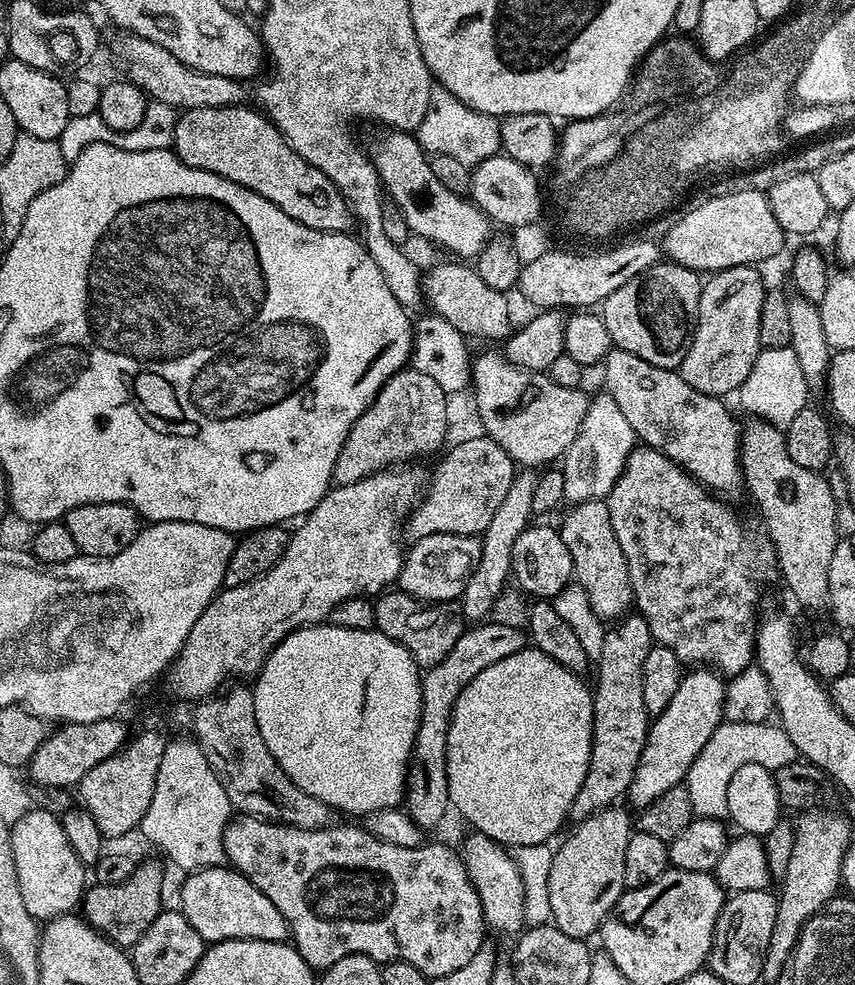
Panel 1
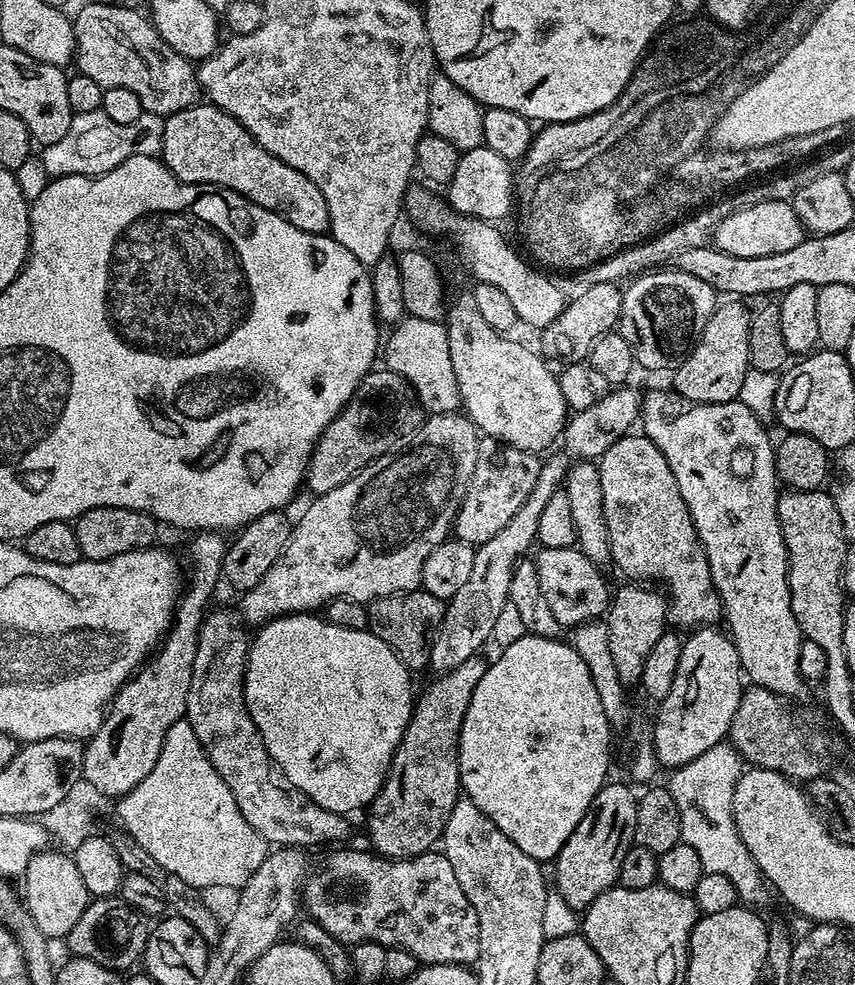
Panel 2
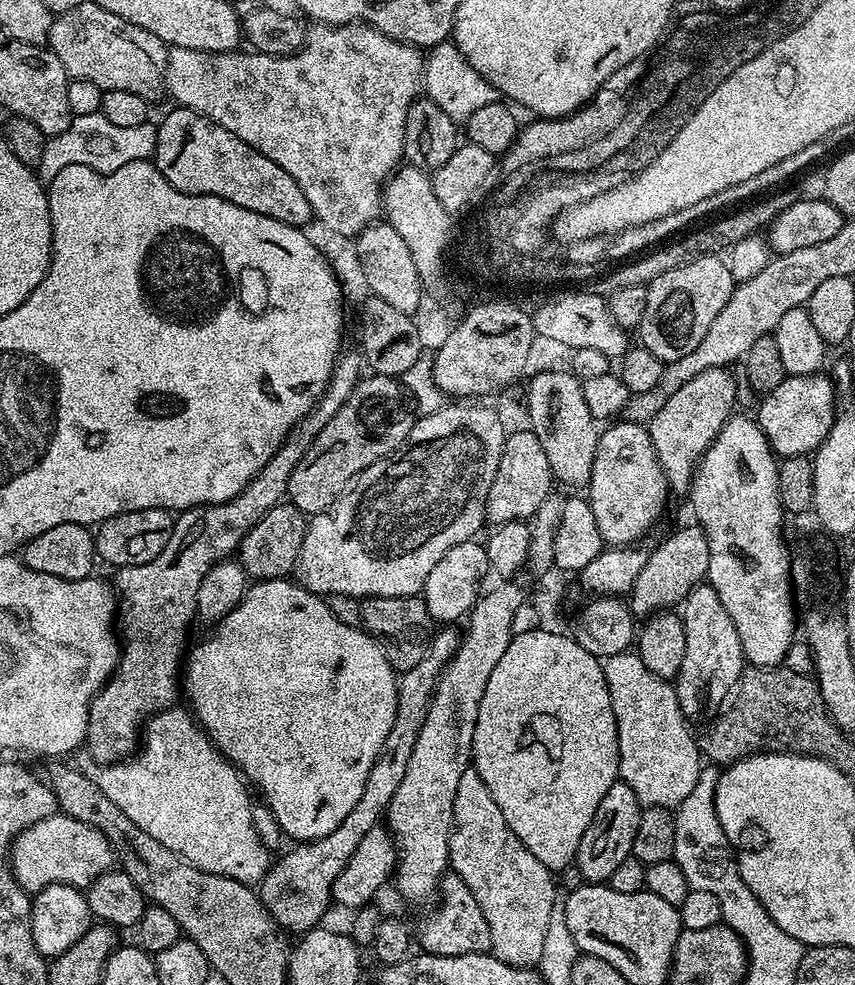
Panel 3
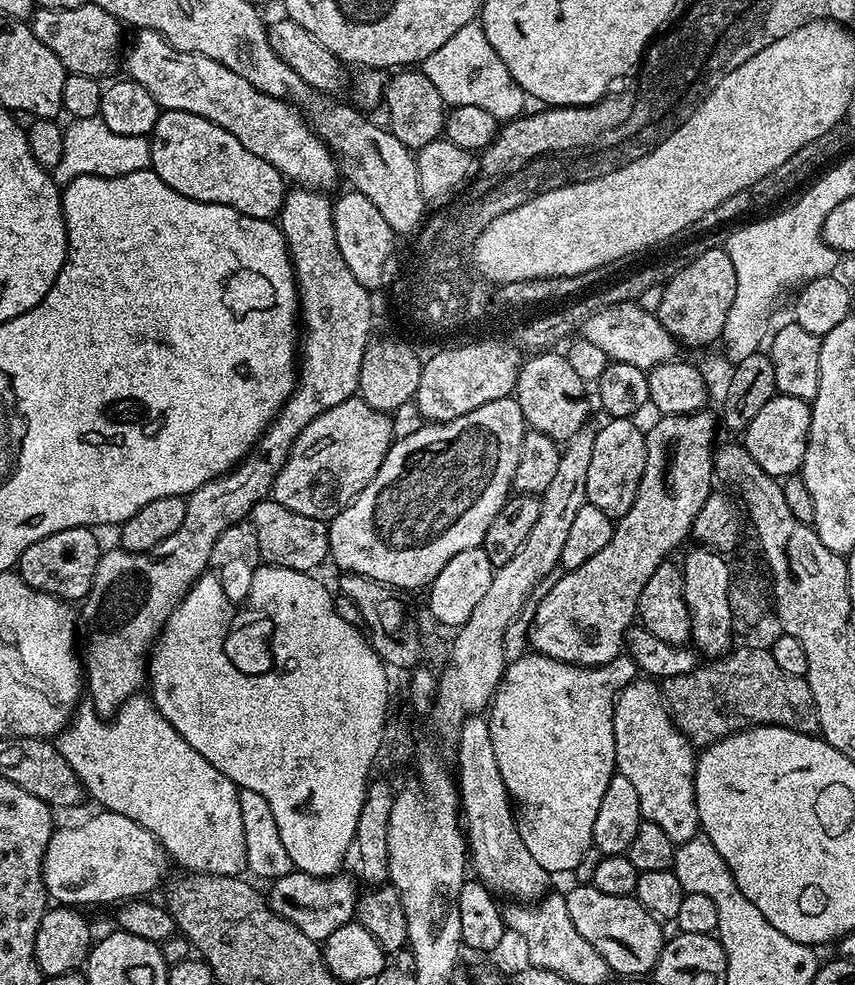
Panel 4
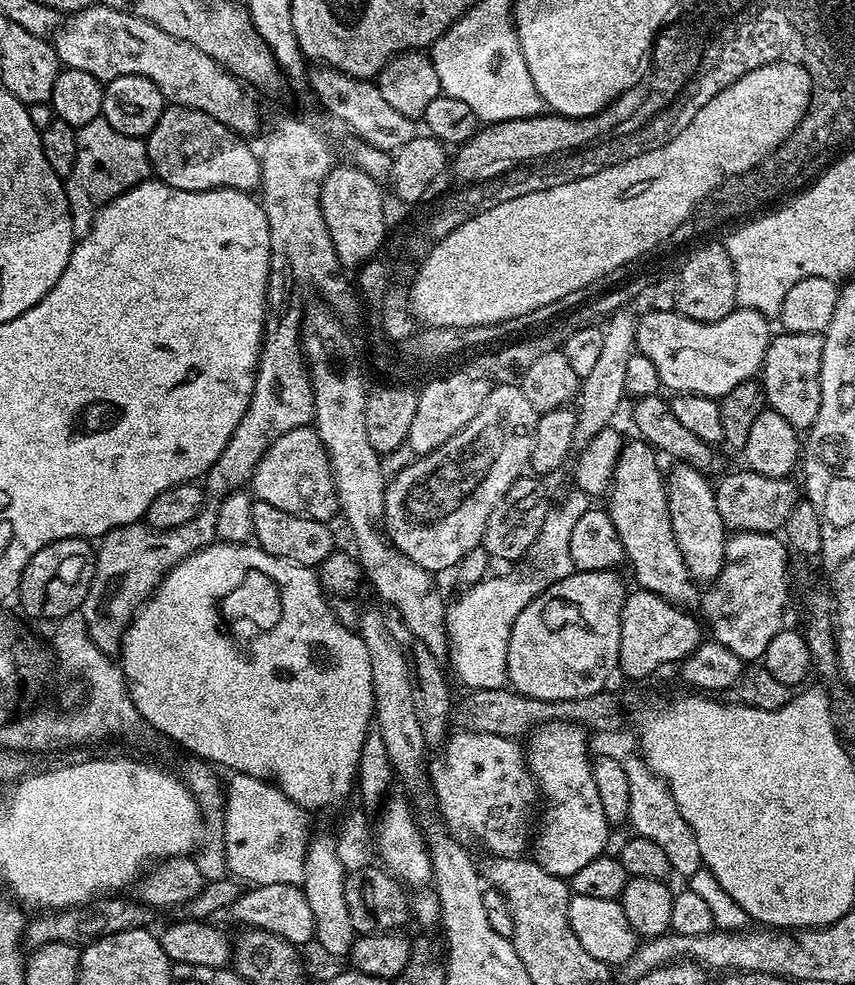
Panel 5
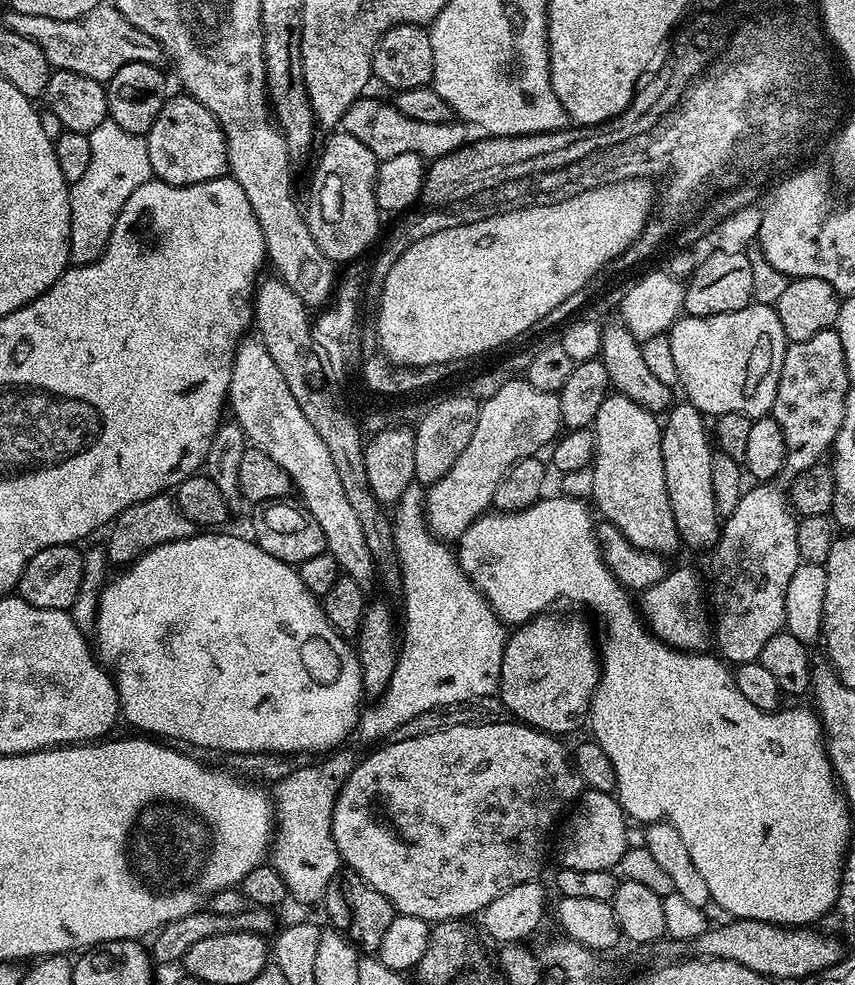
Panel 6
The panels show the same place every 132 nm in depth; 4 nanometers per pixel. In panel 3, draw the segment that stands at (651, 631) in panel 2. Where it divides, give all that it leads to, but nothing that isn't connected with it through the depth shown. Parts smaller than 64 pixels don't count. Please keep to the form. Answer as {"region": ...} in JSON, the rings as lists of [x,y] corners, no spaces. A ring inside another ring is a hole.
{"region":[[[698,526],[691,527],[680,528],[677,532],[670,533],[656,549],[651,549],[646,566],[632,583],[630,607],[633,617],[648,618],[655,613],[675,609],[683,605],[690,590],[705,583],[710,566],[710,546],[706,542],[703,530]]]}

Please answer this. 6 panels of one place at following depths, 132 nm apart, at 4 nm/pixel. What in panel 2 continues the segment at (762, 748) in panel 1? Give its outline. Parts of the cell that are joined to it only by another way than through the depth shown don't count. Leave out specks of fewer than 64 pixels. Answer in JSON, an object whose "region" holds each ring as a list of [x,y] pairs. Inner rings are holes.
{"region":[[[721,742],[710,746],[706,754],[698,754],[694,762],[686,762],[675,769],[669,775],[672,777],[666,781],[666,787],[678,806],[681,841],[698,850],[704,871],[722,874],[722,878],[730,878],[730,882],[734,882],[737,897],[745,905],[760,906],[756,904],[762,903],[767,898],[768,892],[770,896],[770,888],[760,875],[750,850],[746,850],[746,842],[742,842],[738,834],[732,809],[734,790],[744,771],[746,771],[744,757],[732,747],[731,743]]]}

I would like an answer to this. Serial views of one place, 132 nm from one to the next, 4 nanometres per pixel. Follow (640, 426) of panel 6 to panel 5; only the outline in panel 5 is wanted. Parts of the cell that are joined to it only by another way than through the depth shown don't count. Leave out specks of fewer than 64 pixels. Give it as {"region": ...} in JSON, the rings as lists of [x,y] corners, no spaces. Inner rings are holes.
{"region":[[[632,438],[625,443],[612,475],[612,487],[606,493],[606,511],[614,522],[614,530],[618,530],[618,538],[622,538],[627,563],[632,563],[639,587],[645,592],[658,594],[658,598],[674,606],[696,610],[700,607],[702,592],[686,570],[686,562],[682,562],[678,542],[674,542],[666,480],[656,459],[656,449],[646,441]]]}

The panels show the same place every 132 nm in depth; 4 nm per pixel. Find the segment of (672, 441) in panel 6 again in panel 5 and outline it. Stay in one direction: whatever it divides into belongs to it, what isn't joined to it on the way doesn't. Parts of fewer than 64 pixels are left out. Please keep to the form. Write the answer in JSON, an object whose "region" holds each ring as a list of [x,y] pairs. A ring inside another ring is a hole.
{"region":[[[683,462],[671,466],[673,468],[666,472],[666,487],[674,542],[678,542],[678,550],[682,550],[682,562],[686,562],[686,570],[692,579],[697,585],[708,586],[720,577],[724,565],[726,529],[722,514],[718,514],[716,489],[713,481],[694,466]]]}

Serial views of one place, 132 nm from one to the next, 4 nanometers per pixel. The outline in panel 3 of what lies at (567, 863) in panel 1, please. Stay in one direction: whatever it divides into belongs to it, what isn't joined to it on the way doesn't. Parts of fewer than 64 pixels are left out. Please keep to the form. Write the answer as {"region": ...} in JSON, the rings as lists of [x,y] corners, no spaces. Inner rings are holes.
{"region":[[[617,782],[606,790],[606,798],[598,802],[598,810],[594,810],[594,818],[590,826],[586,826],[586,834],[582,834],[582,842],[576,851],[574,861],[575,871],[580,871],[580,880],[589,884],[603,884],[614,874],[620,863],[626,862],[626,858],[632,855],[632,843],[634,834],[638,834],[638,822],[642,806],[623,782]]]}

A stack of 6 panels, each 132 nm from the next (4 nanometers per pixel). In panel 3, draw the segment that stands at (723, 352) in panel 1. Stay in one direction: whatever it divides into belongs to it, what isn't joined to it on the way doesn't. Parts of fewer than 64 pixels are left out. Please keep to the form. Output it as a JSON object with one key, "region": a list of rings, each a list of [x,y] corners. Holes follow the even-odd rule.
{"region":[[[728,368],[702,370],[698,378],[690,378],[686,386],[670,394],[662,410],[658,410],[658,414],[654,414],[654,418],[647,421],[648,433],[654,442],[654,454],[658,454],[658,462],[673,493],[687,493],[691,489],[696,465],[704,457],[704,452],[714,442],[724,423],[734,415],[737,407],[737,377],[730,373]]]}

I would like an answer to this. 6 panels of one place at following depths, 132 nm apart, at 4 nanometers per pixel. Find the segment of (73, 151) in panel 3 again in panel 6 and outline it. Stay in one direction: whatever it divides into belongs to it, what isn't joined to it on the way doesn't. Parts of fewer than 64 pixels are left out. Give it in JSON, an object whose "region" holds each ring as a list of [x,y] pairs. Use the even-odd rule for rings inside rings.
{"region":[[[106,119],[98,126],[94,126],[94,130],[87,133],[87,137],[90,142],[90,166],[86,166],[82,178],[78,178],[78,182],[71,184],[68,190],[70,254],[72,255],[71,263],[73,265],[89,264],[104,253],[105,246],[110,242],[114,222],[118,218],[122,206],[126,206],[126,198],[130,198],[130,194],[134,194],[134,190],[138,190],[138,186],[142,186],[147,180],[153,179],[150,150],[144,136],[130,134],[126,130],[122,130],[122,126],[118,126],[118,122]]]}

